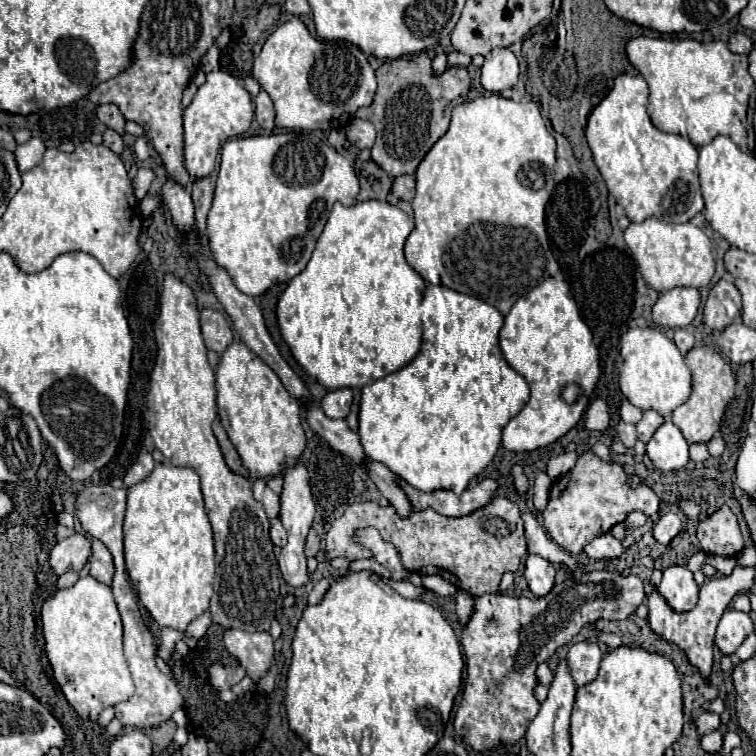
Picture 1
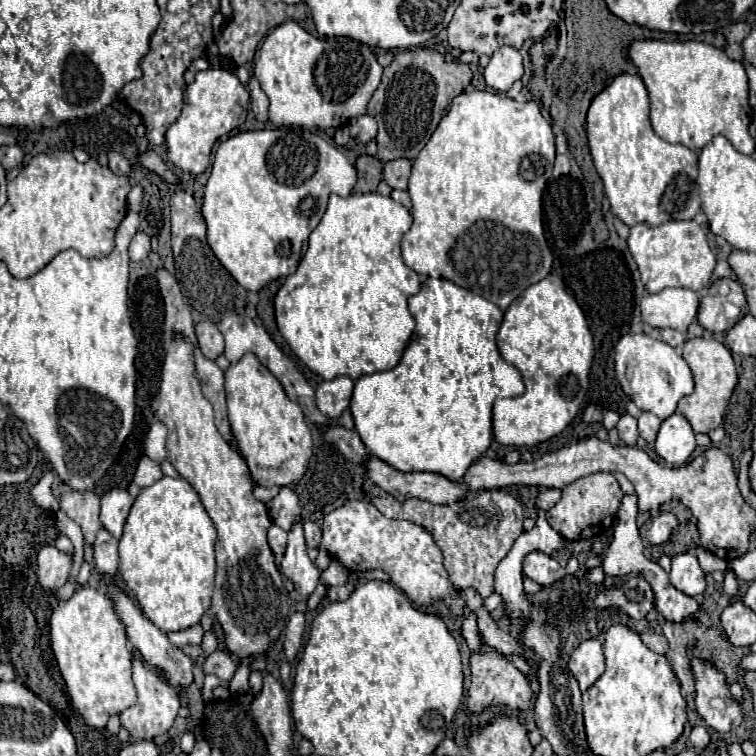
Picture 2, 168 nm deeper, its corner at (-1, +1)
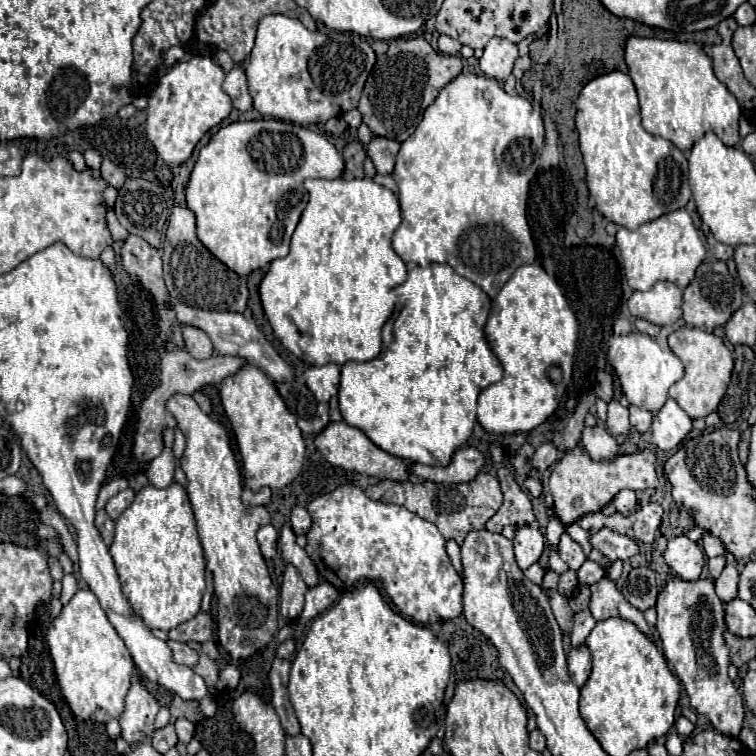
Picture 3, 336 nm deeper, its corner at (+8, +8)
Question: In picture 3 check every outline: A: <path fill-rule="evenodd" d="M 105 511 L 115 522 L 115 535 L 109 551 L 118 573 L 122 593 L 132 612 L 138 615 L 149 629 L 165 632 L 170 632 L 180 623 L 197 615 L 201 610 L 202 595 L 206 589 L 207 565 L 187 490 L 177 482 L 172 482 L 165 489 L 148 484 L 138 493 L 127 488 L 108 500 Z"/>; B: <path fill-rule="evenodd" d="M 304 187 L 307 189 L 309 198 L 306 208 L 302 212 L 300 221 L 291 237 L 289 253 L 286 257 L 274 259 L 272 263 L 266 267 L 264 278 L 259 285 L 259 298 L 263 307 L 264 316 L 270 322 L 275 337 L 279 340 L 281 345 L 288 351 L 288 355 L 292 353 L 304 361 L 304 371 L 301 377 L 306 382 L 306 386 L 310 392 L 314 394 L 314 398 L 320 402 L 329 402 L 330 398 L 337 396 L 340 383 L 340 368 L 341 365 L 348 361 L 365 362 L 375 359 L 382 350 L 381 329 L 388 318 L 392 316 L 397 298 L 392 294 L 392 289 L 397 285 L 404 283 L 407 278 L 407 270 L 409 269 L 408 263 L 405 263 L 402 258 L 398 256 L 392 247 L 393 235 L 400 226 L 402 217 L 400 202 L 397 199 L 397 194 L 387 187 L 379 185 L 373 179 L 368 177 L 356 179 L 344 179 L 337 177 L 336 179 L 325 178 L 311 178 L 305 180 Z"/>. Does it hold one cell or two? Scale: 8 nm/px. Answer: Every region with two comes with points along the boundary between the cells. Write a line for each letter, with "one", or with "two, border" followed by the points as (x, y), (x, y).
A: two, border (137, 493), (129, 505), (115, 519), (115, 522)
B: two, border (306, 366), (320, 366), (328, 362), (335, 362), (340, 366)

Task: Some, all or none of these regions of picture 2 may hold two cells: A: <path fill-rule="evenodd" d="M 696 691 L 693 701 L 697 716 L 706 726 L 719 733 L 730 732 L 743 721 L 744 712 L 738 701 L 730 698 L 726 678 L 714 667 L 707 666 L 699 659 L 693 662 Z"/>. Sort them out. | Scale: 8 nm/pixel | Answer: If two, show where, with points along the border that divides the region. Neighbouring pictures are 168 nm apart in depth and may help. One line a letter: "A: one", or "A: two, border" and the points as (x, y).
A: one

